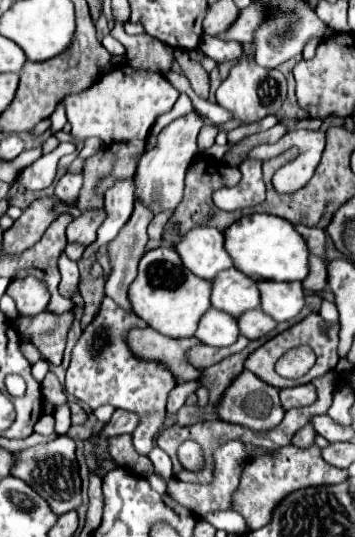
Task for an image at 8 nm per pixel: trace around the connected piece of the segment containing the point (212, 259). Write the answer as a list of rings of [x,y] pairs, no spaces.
[[[211,227],[191,229],[191,233],[183,235],[173,249],[193,275],[207,281],[213,281],[219,271],[233,267],[233,261],[223,247],[223,233]]]

